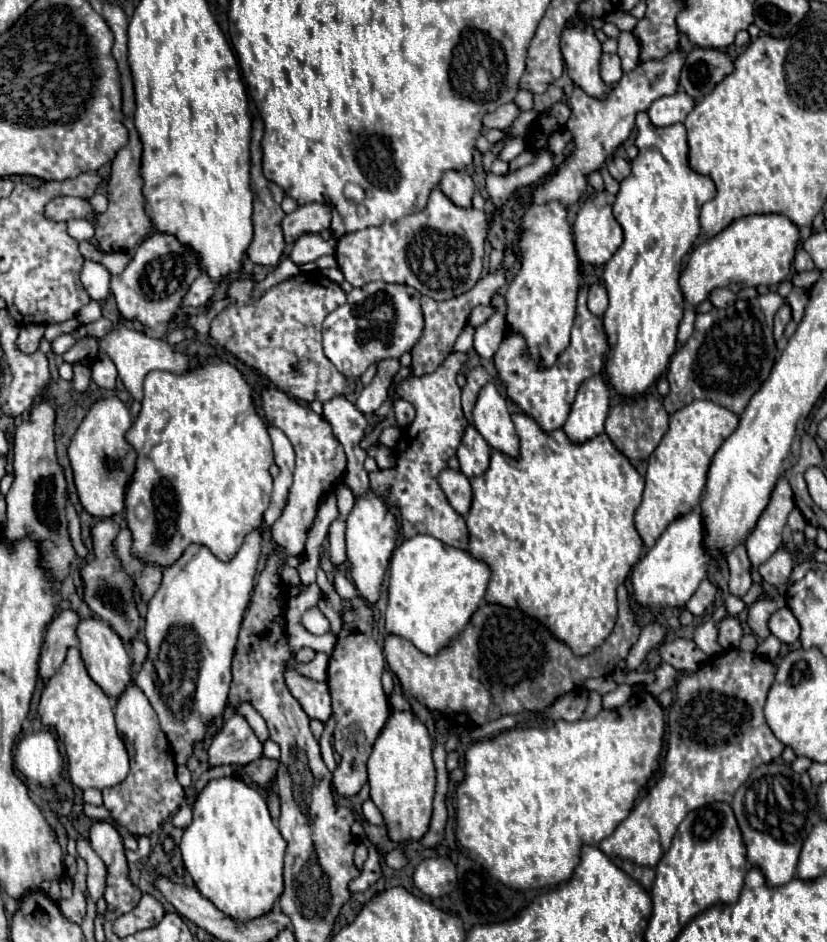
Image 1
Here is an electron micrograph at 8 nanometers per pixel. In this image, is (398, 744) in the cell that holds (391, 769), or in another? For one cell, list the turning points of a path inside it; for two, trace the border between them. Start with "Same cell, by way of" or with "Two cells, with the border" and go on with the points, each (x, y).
Same cell, by way of (392, 759)

